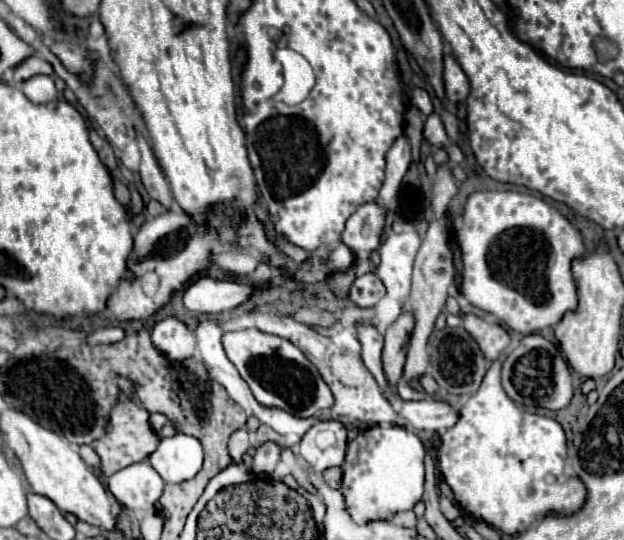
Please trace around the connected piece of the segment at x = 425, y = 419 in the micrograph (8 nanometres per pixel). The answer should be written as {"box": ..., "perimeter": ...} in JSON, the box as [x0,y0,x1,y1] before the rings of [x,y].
{"box":[399,401,459,431],"perimeter":[[[403,401],[403,407],[399,415],[407,421],[413,429],[425,429],[425,431],[441,431],[449,429],[457,423],[459,413],[443,403],[443,401]]]}

